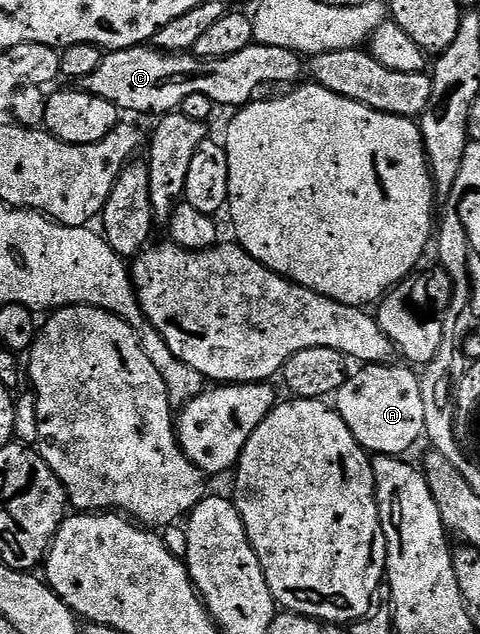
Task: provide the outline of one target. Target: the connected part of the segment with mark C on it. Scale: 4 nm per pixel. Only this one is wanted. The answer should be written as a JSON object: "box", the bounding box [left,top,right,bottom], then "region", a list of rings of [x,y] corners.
{"box":[79,42,303,117],"region":[[[254,42],[247,49],[239,49],[239,53],[231,53],[231,57],[222,59],[198,59],[192,53],[170,53],[142,45],[102,54],[95,73],[80,80],[79,87],[95,97],[103,97],[103,101],[111,101],[118,112],[134,111],[137,115],[160,117],[176,112],[191,93],[211,97],[218,108],[240,109],[268,83],[296,84],[301,71],[303,75],[302,56],[275,45]]]}

